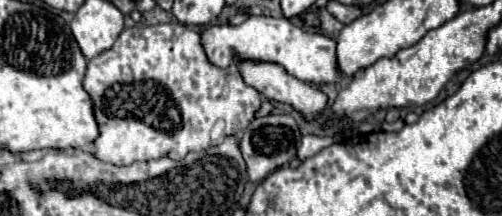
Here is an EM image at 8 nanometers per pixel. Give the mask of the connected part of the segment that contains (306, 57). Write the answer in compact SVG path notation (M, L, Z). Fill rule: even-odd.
M248 17L240 25L216 23L200 31L200 43L206 51L206 57L216 67L228 67L232 63L238 65L240 61L266 61L278 63L292 77L312 85L342 83L344 79L348 79L338 71L336 39L318 33L308 33L292 25L286 17Z

